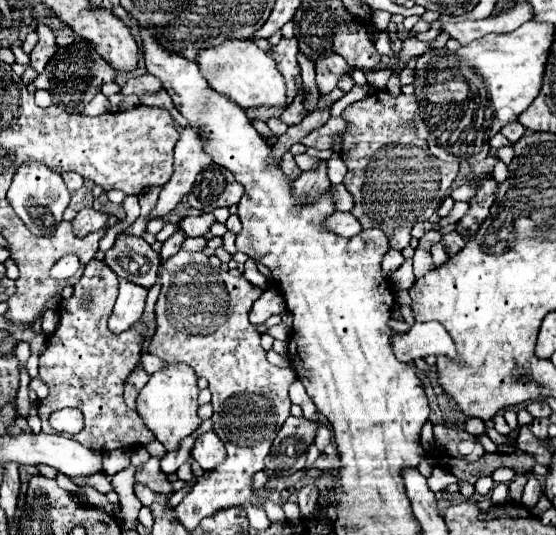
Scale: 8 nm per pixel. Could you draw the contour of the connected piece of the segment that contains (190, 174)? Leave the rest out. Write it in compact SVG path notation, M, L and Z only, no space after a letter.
M190 124L182 128L180 140L174 148L174 174L162 188L158 202L150 212L150 220L170 214L178 206L178 202L182 202L182 198L192 190L198 172L202 172L204 166L212 164L210 156L204 152L204 144L206 140L200 136L198 128Z

